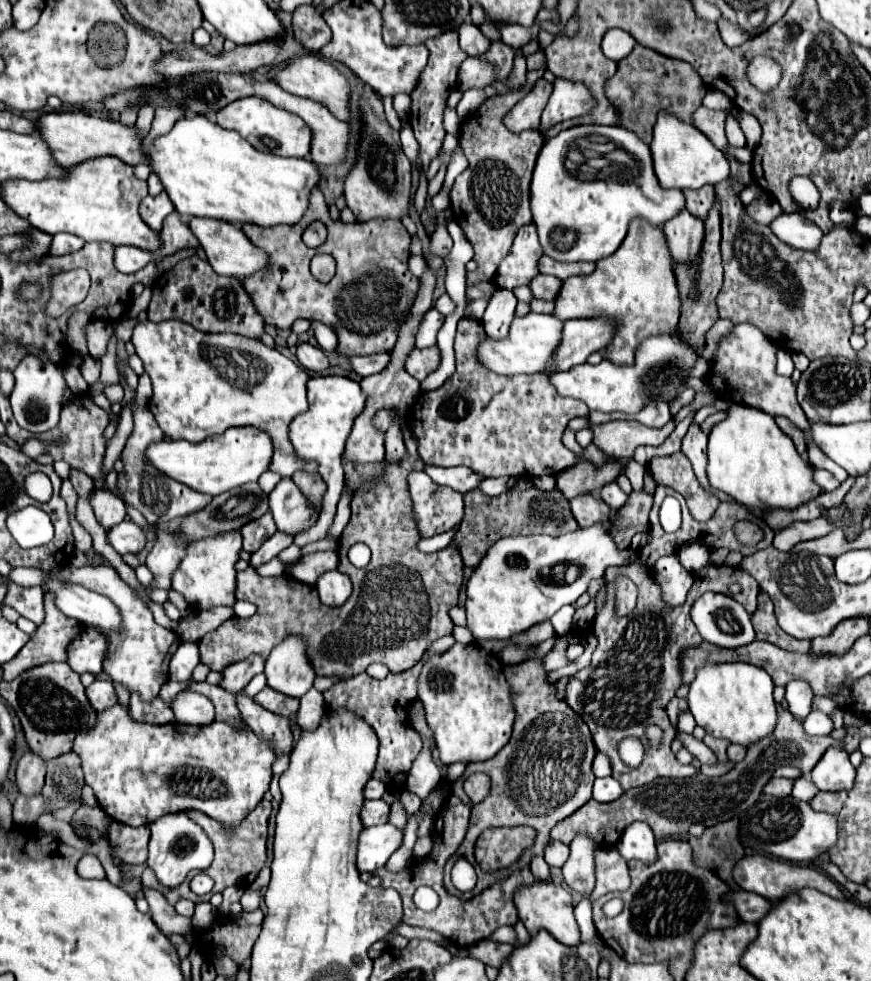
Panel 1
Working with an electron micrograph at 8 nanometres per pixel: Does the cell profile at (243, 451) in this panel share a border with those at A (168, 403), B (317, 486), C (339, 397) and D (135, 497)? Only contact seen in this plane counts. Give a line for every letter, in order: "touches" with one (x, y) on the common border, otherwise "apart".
A: touches (225, 430)
B: apart
C: apart
D: touches (168, 476)

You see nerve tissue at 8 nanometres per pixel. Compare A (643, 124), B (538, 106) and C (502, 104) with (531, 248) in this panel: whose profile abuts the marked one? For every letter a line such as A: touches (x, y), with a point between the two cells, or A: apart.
A: apart
B: apart
C: touches (510, 248)

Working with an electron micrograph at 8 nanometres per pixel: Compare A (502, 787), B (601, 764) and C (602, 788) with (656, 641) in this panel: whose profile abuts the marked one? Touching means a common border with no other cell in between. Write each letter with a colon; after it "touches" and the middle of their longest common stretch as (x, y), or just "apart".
A: touches (583, 722)
B: touches (608, 759)
C: touches (618, 781)

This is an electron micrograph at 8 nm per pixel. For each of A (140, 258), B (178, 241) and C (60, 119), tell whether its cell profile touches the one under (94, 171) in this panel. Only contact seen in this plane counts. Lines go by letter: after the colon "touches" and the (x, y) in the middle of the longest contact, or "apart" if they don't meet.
A: touches (136, 246)
B: touches (160, 242)
C: touches (101, 157)

